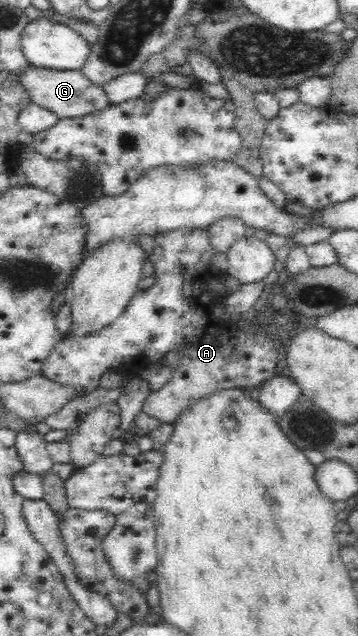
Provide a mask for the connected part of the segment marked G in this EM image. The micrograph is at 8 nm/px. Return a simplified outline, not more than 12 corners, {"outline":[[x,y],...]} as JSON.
{"outline":[[30,65],[17,76],[30,102],[59,118],[110,104],[80,70]]}

